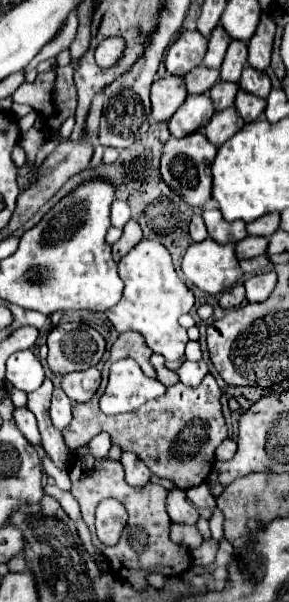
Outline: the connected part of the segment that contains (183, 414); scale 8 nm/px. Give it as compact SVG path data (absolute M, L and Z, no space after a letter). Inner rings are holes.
M137 331L121 333L119 339L111 347L111 355L109 355L101 372L101 384L93 395L93 399L89 399L87 403L73 405L73 421L63 431L63 439L65 439L65 445L71 451L75 451L75 449L87 445L93 435L97 435L99 431L105 431L111 435L111 441L117 443L123 451L135 453L155 475L171 479L179 489L185 491L195 485L201 485L207 479L207 475L211 473L211 467L215 463L215 449L223 439L227 439L227 425L225 425L225 417L221 413L221 389L211 373L207 373L203 377L201 385L197 385L197 387L185 387L185 385L167 387L163 397L147 401L145 405L141 405L139 409L135 409L131 413L105 415L99 411L99 398L107 386L109 369L113 361L123 359L123 357L131 357L139 363L143 373L149 375L149 371L155 371L149 361L151 353L153 351L149 351L143 335L139 335ZM197 419L203 419L207 423L205 443L199 441L197 435L193 435L193 433L189 435L189 431L183 435L183 431Z

